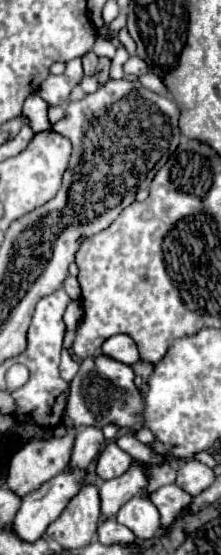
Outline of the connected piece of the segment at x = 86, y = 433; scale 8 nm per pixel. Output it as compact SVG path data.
M84 427L74 443L74 453L70 459L70 465L82 465L86 469L100 453L104 443L104 433L98 427Z

